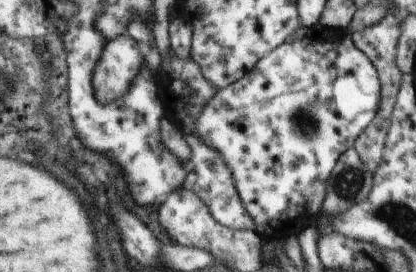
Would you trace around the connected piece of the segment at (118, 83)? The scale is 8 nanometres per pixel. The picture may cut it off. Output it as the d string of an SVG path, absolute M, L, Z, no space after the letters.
M126 34L107 41L92 69L96 100L110 105L129 92L144 62L144 46Z

